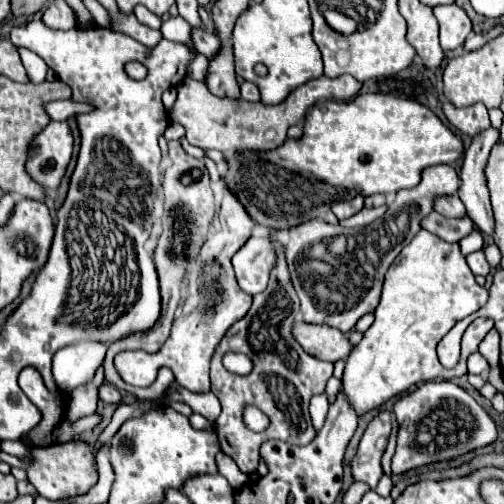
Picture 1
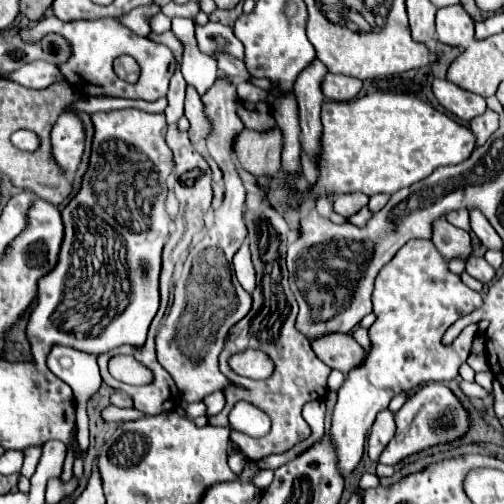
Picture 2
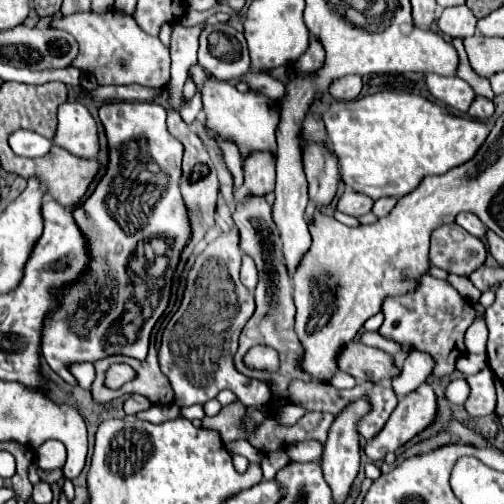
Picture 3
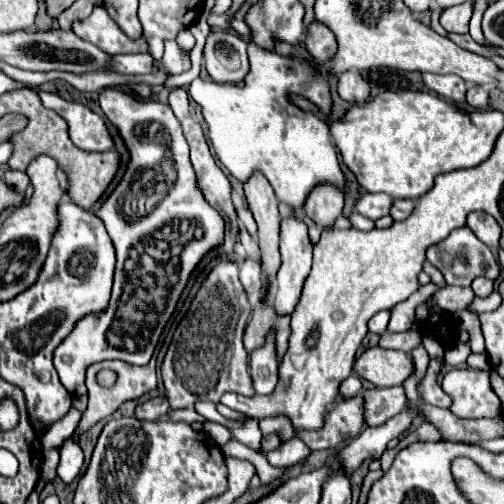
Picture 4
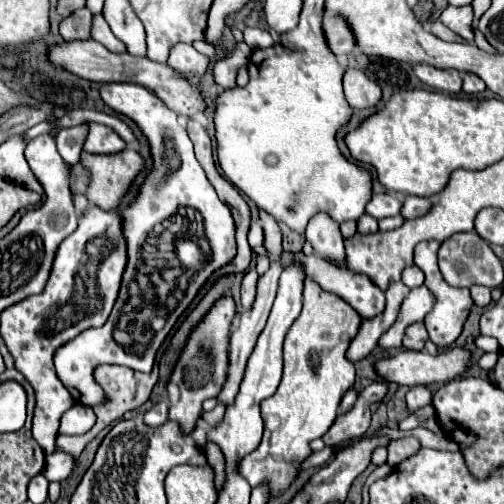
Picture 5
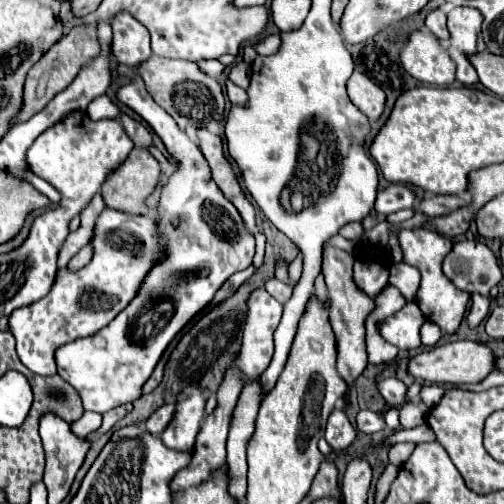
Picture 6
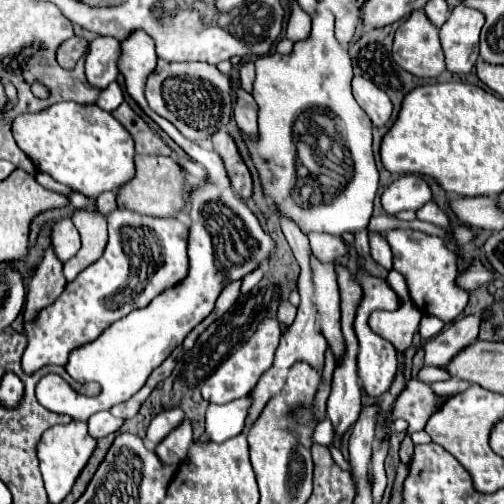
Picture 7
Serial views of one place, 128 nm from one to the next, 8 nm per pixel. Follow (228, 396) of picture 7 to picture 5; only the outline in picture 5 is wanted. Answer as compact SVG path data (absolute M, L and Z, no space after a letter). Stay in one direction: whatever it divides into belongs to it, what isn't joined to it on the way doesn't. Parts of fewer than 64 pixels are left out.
M248 270L244 274L244 280L242 280L242 306L244 308L250 308L252 302L254 302L254 296L256 296L256 280L258 280L258 272L256 270Z

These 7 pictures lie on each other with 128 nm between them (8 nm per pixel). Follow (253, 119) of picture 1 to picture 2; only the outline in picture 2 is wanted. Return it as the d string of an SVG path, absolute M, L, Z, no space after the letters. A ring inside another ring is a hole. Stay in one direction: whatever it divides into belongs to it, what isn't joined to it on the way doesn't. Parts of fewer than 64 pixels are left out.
M330 74L324 76L324 84L322 84L322 92L328 100L338 100L338 102L346 102L352 100L362 88L362 80L352 78L352 76L342 76L342 74ZM188 86L186 88L186 108L184 108L184 116L190 122L188 136L190 136L192 144L204 142L208 138L208 132L210 132L210 120L208 120L208 114L204 112L202 98L196 92L194 86ZM278 126L264 132L244 128L240 136L236 136L232 152L236 152L238 162L250 174L274 176L280 170L282 132Z

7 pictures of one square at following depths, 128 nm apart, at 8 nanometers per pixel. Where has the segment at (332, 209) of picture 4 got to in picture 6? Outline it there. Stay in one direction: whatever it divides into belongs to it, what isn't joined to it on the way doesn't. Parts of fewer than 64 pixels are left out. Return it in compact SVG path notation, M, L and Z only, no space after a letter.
M324 246L322 250L322 274L326 278L328 294L330 294L330 322L332 330L336 334L336 344L338 344L338 374L348 382L348 386L354 384L354 380L360 376L360 372L368 364L368 356L364 356L364 320L368 318L368 312L372 312L372 300L362 294L356 284L352 282L352 266L354 266L354 256L334 248L334 246Z

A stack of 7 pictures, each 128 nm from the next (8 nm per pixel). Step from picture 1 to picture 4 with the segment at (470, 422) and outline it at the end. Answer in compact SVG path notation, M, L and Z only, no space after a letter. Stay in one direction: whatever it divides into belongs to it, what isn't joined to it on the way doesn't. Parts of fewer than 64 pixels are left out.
M418 346L418 348L414 348L414 350L412 350L412 360L414 360L412 376L402 384L402 388L404 388L404 392L406 392L406 398L408 398L408 406L406 406L406 410L404 410L404 412L400 412L400 414L396 414L394 418L390 418L390 420L388 420L386 424L382 424L382 426L364 428L364 430L360 432L360 436L356 436L356 440L352 440L348 446L344 446L344 448L340 450L340 458L342 458L344 470L346 470L348 474L352 474L352 472L362 464L362 460L368 460L368 458L370 458L370 460L380 458L380 456L384 454L384 450L386 450L388 442L390 442L390 440L394 440L394 438L398 438L400 434L404 434L404 432L412 426L414 418L420 414L420 406L424 404L424 400L420 398L418 388L420 388L420 382L422 382L422 380L424 380L424 376L426 376L426 370L428 370L428 362L430 362L430 358L428 358L426 350L424 350L422 346Z

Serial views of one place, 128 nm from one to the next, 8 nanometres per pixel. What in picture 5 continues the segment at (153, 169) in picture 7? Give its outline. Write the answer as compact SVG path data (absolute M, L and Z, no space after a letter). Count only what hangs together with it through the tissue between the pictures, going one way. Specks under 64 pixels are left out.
M132 148L116 154L90 154L82 150L80 164L88 168L86 198L102 210L114 210L134 176L144 168L144 160Z

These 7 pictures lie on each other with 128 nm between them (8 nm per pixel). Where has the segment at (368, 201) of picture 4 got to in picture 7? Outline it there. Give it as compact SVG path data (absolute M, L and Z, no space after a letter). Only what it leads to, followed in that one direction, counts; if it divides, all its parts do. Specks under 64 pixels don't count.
M414 174L400 176L382 192L382 208L394 216L400 210L418 210L430 200L428 184Z

